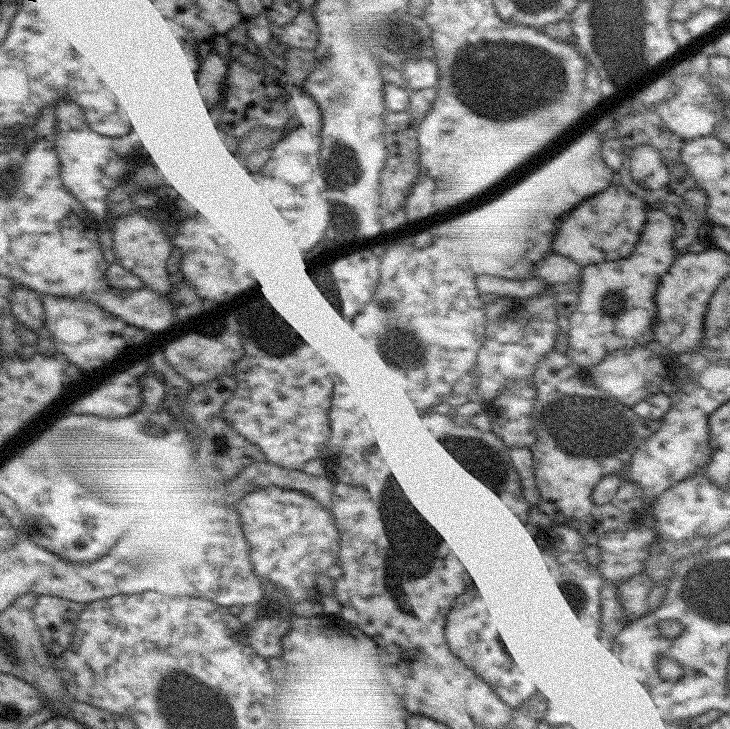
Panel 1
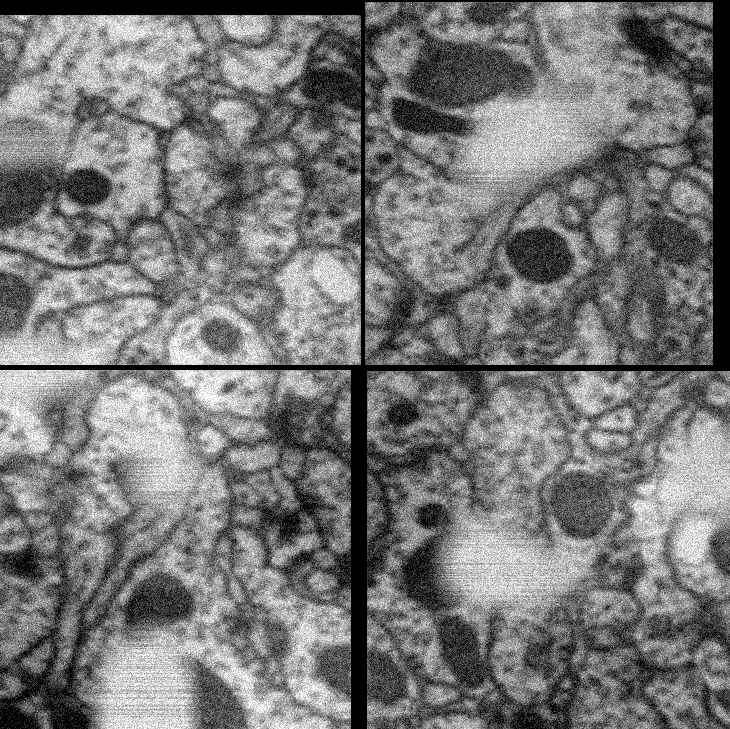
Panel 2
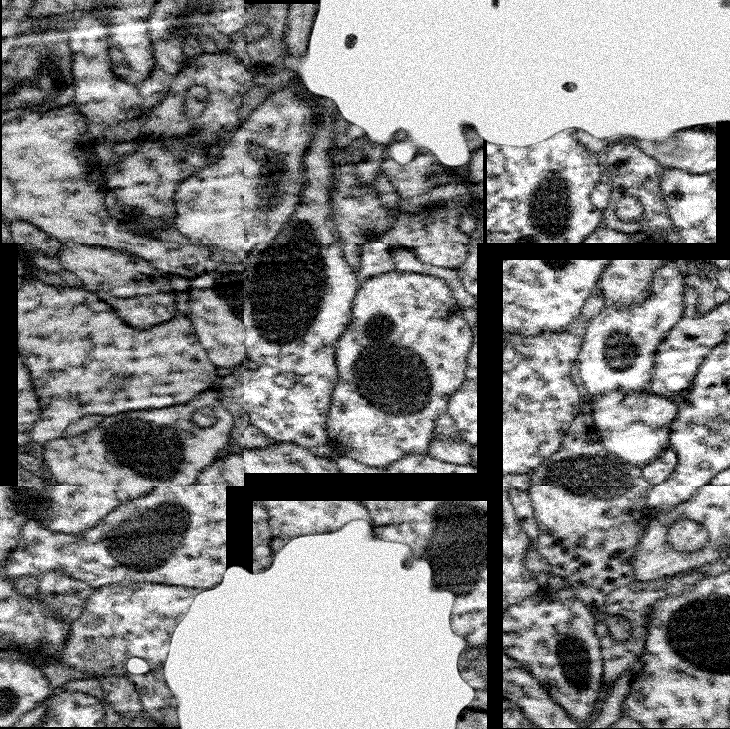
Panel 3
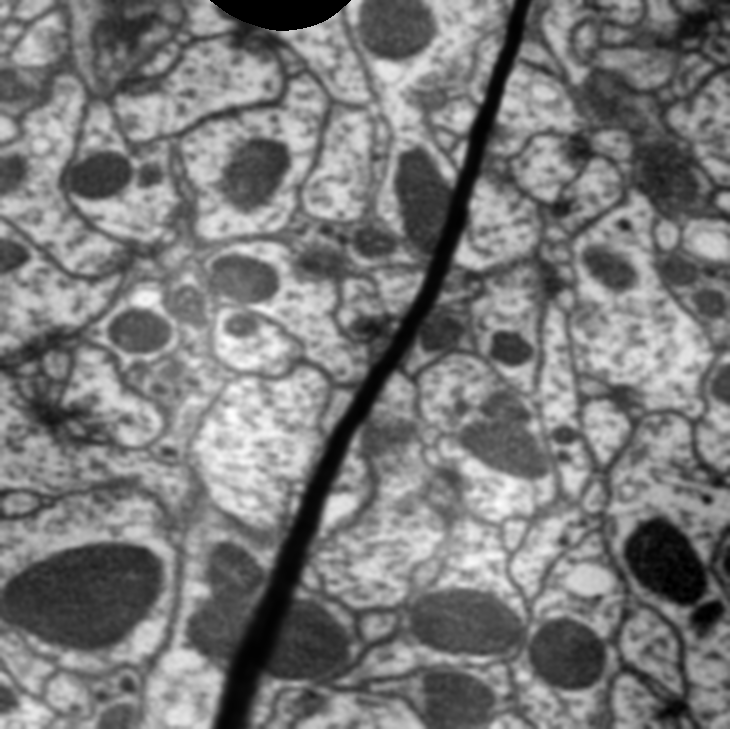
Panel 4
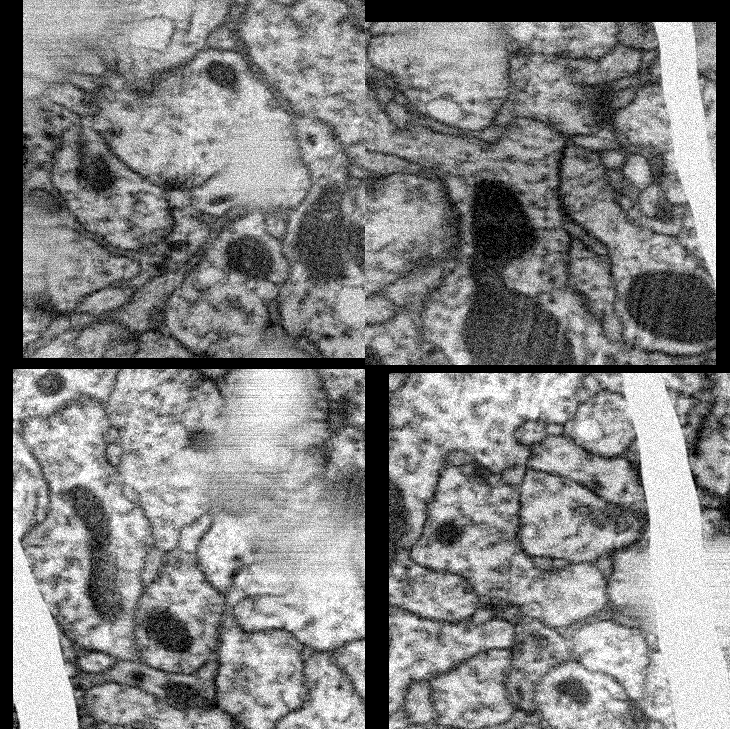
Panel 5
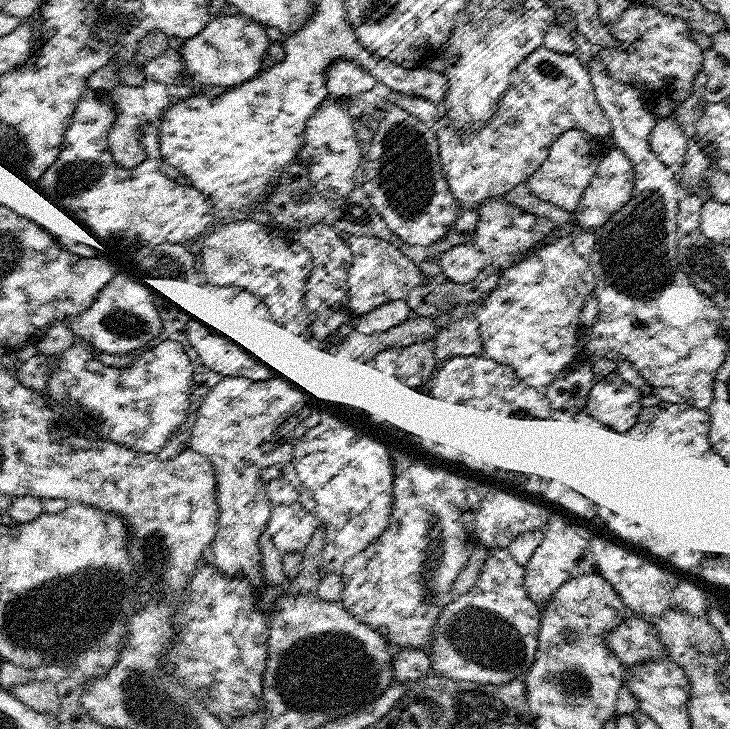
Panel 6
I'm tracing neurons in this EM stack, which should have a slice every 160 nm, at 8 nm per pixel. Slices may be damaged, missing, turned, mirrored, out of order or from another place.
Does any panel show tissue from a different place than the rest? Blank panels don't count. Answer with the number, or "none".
none

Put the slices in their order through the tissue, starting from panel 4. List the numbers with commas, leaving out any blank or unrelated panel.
4, 6, 5, 2, 1, 3

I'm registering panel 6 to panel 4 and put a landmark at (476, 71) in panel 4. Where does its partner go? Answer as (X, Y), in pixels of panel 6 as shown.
(462, 47)

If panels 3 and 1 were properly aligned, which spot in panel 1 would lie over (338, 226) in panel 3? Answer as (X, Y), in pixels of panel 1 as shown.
(367, 211)

